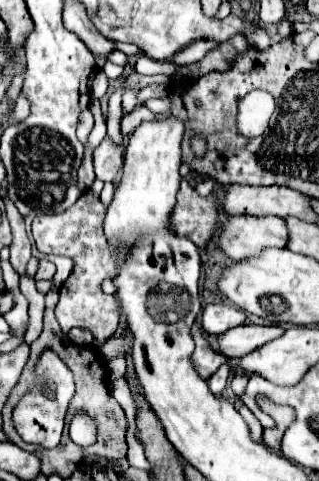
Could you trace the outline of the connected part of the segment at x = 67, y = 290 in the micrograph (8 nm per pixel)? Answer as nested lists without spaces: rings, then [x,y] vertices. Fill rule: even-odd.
[[[84,191],[84,197],[66,209],[60,215],[40,215],[32,221],[32,235],[38,251],[52,255],[68,255],[74,259],[74,271],[60,287],[60,301],[56,305],[56,317],[62,327],[62,333],[68,333],[72,327],[88,329],[96,341],[106,341],[114,335],[118,327],[120,307],[114,295],[104,295],[100,283],[106,277],[114,277],[118,261],[110,255],[108,241],[102,231],[106,207],[90,191]]]

